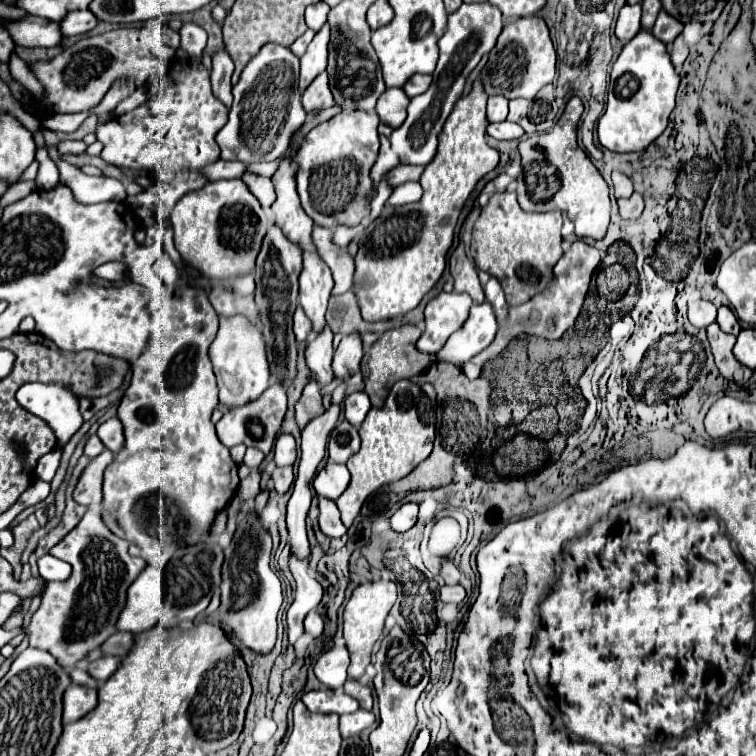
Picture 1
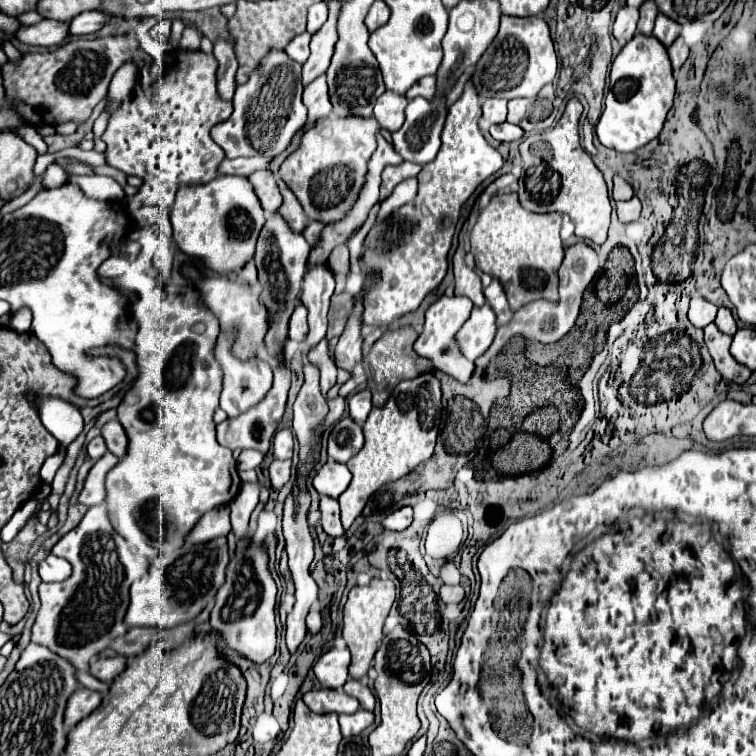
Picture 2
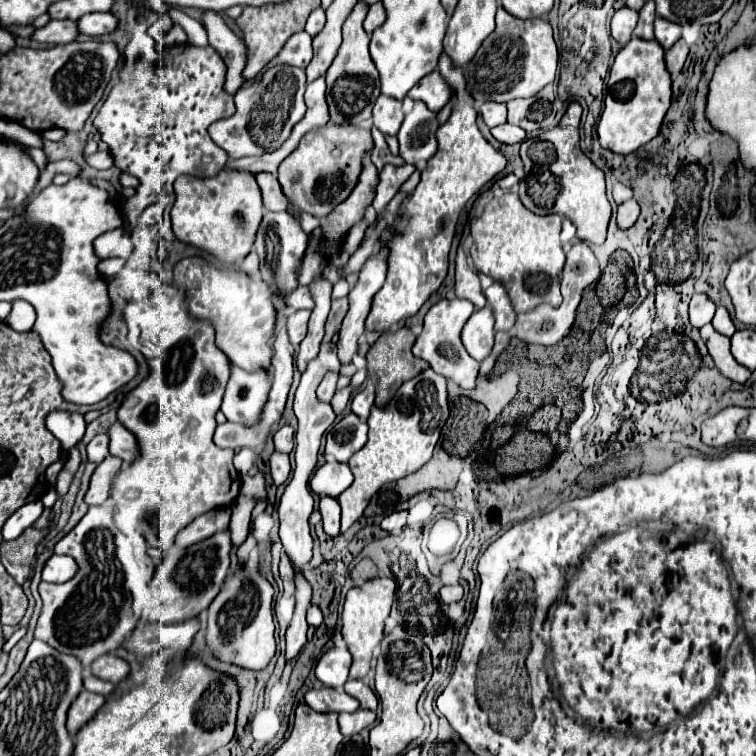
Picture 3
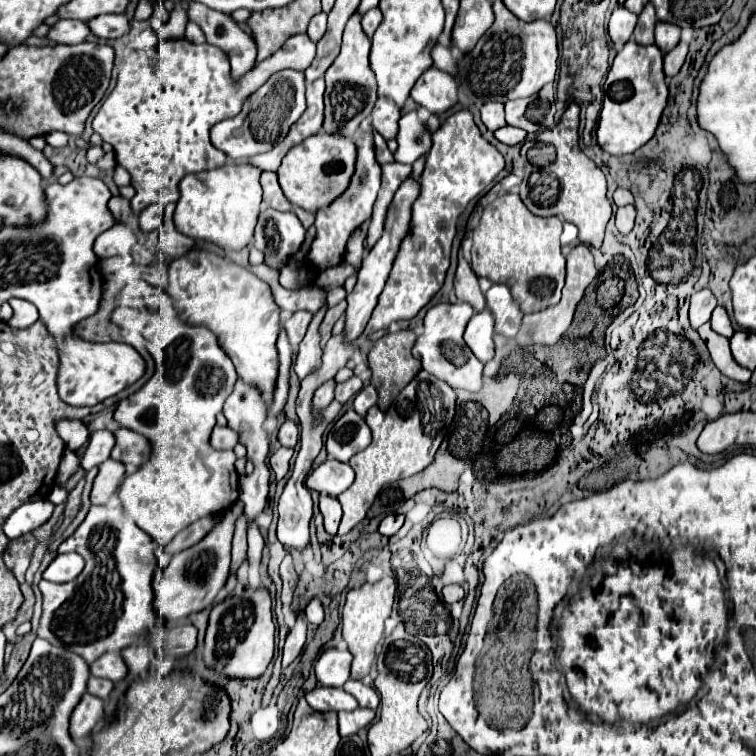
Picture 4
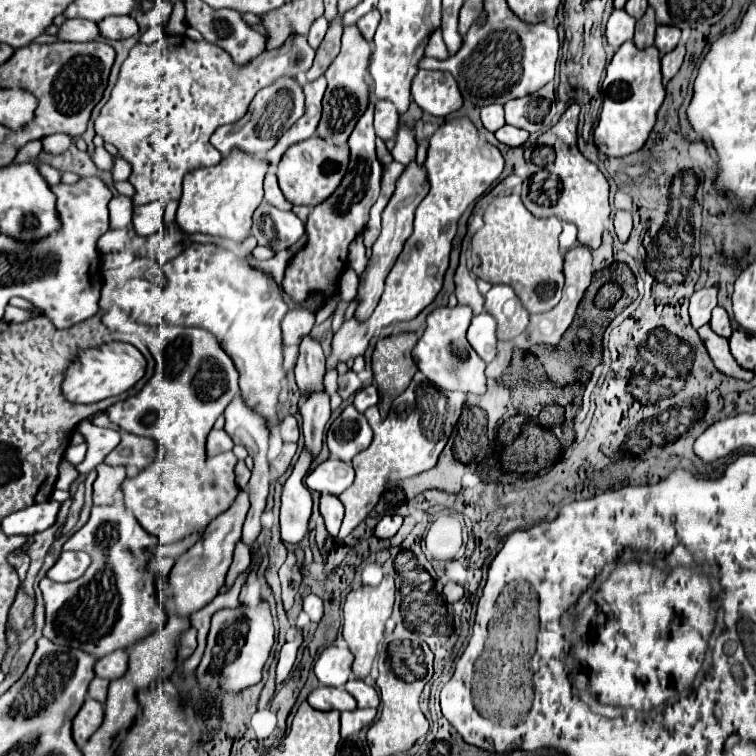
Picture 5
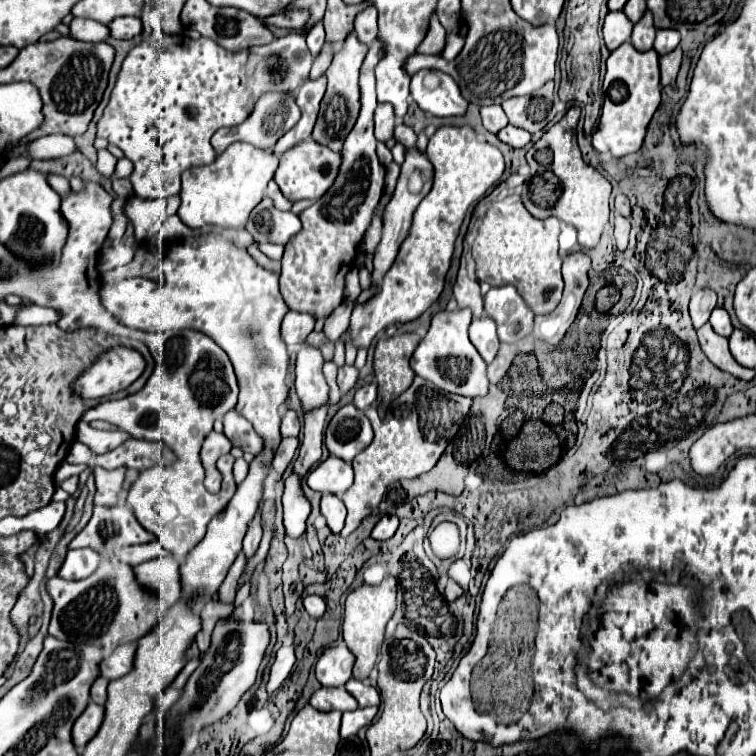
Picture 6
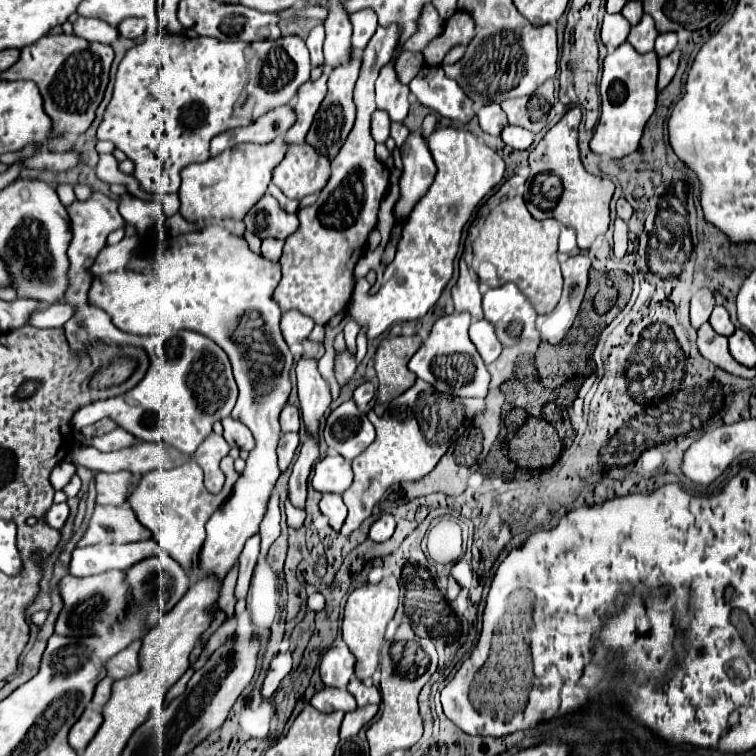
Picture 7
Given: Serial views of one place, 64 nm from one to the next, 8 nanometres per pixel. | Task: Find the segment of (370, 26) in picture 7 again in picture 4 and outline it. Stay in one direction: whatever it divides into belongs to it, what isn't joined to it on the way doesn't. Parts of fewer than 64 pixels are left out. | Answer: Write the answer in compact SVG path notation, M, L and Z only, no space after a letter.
M372 8L370 12L366 12L366 14L362 16L362 28L364 28L364 32L366 32L368 38L372 38L374 30L378 28L380 22L382 22L382 12L380 12L378 8Z

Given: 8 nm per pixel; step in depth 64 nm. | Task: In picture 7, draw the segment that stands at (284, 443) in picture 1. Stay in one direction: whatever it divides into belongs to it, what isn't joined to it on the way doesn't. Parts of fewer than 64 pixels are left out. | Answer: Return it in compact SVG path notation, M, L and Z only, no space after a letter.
M286 404L284 410L280 412L280 426L284 432L298 432L300 428L300 412L294 404Z

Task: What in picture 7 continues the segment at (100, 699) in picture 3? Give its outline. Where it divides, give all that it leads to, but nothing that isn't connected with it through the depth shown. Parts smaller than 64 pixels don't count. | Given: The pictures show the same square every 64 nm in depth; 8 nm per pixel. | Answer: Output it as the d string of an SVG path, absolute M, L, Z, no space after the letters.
M86 708L84 714L80 716L80 720L70 728L70 732L68 732L68 744L76 752L84 750L90 744L90 740L94 738L94 734L98 732L100 724L102 724L102 714L96 712L96 710L92 710L92 708Z

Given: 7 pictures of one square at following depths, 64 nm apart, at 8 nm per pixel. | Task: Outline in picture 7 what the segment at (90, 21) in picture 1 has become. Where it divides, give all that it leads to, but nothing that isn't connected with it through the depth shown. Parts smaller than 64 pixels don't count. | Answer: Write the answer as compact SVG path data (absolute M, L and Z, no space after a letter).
M128 18L118 24L118 30L124 38L138 38L148 32L148 22L146 18Z

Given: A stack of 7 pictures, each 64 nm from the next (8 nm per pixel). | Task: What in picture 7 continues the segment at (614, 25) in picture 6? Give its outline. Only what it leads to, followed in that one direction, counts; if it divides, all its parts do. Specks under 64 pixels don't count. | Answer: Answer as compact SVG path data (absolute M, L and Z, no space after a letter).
M606 14L600 30L600 38L608 52L612 52L616 46L626 42L626 36L630 32L628 20L624 20L622 14Z

